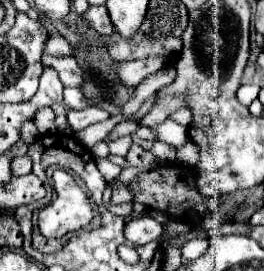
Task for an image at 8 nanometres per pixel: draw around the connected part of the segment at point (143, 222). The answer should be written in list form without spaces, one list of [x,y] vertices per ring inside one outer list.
[[[138,217],[138,219],[134,219],[134,221],[130,221],[126,225],[124,233],[126,233],[126,239],[132,245],[144,245],[144,243],[150,243],[154,239],[160,239],[162,233],[164,233],[164,229],[152,217]]]

